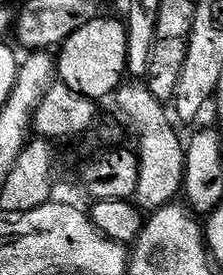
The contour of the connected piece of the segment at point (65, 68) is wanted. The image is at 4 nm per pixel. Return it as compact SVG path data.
M98 16L87 20L83 28L75 28L67 40L56 47L56 77L71 92L79 92L94 100L108 99L126 77L125 61L127 60L127 32L120 17L104 18Z

